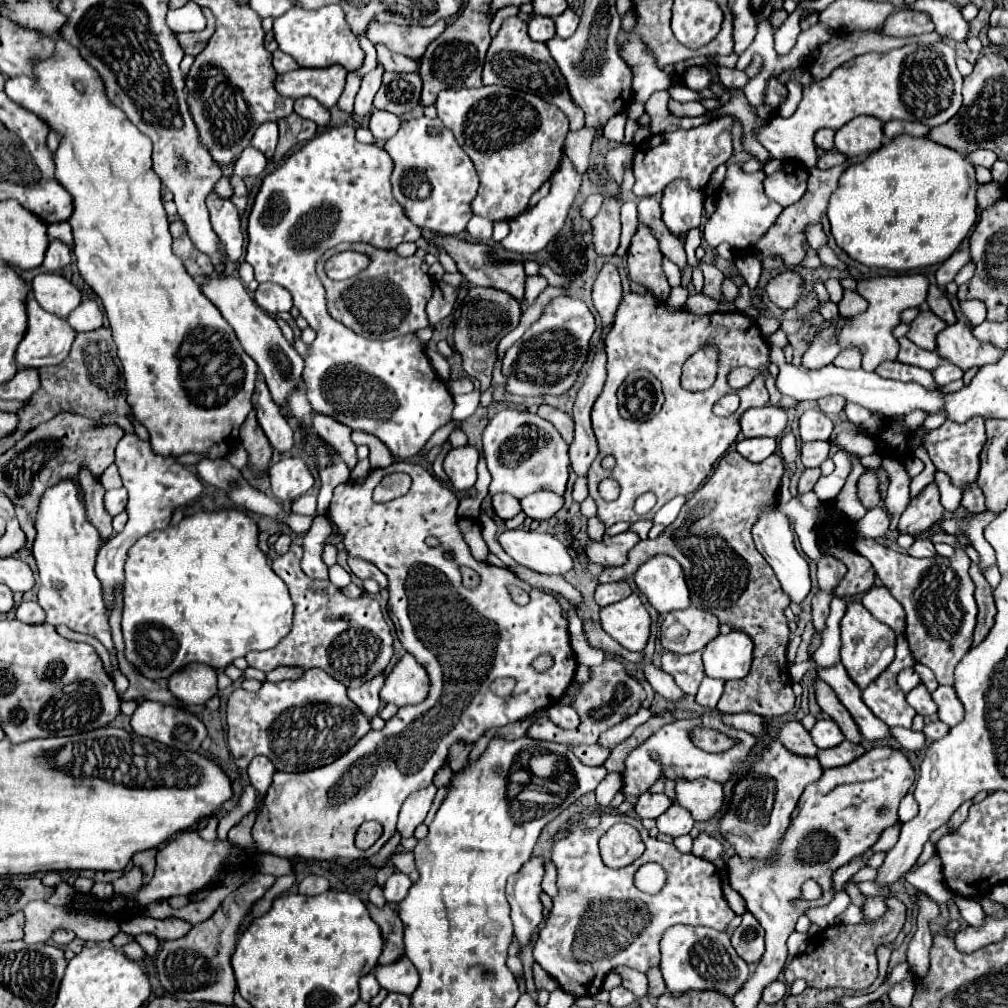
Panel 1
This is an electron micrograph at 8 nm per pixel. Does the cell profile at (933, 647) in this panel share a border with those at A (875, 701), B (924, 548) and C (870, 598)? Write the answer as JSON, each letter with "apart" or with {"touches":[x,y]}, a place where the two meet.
{"A":{"touches":[909,648]},"B":{"touches":[920,557]},"C":{"touches":[900,604]}}

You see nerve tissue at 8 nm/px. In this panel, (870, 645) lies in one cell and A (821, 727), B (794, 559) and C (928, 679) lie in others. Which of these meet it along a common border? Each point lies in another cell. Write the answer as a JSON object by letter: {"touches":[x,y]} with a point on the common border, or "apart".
{"A":"apart","B":"apart","C":"apart"}

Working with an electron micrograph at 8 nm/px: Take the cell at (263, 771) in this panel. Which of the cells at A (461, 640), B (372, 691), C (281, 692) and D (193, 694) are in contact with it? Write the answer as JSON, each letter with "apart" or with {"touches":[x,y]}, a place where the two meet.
{"A":{"touches":[269,784]},"B":"apart","C":{"touches":[264,756]},"D":"apart"}

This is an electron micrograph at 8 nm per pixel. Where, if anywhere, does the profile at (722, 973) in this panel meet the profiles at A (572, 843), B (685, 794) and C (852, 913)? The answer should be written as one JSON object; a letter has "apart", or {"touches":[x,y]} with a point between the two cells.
{"A":{"touches":[683,924]},"B":"apart","C":"apart"}

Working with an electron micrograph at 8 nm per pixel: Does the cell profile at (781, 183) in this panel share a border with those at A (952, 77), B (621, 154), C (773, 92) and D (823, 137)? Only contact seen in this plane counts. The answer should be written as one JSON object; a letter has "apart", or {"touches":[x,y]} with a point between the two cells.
{"A":{"touches":[796,160]},"B":"apart","C":"apart","D":"apart"}

